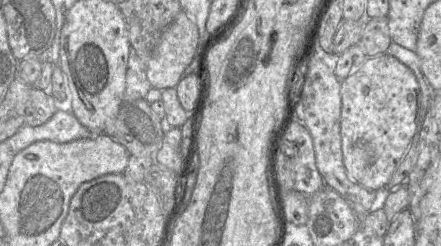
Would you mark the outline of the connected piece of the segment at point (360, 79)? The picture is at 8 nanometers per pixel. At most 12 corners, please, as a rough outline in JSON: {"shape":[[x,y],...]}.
{"shape":[[387,53],[341,80],[343,162],[383,190],[424,121]]}

